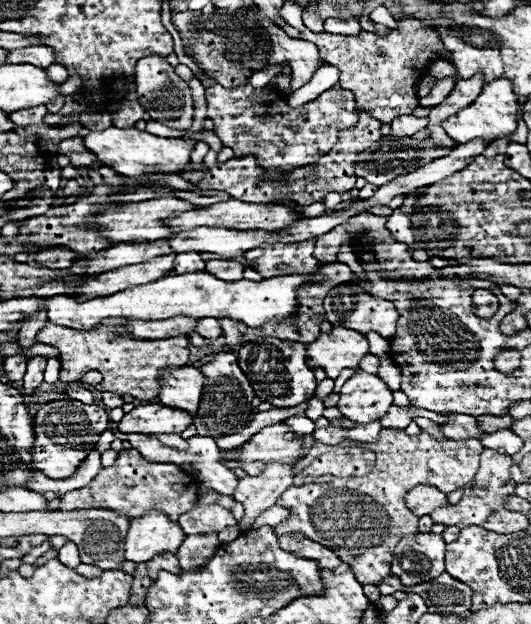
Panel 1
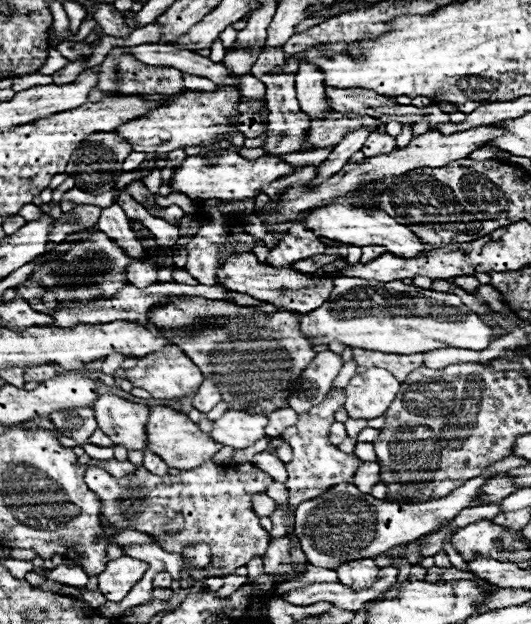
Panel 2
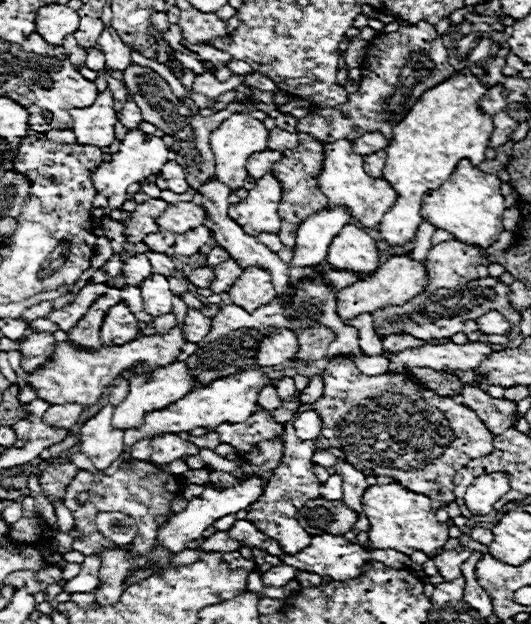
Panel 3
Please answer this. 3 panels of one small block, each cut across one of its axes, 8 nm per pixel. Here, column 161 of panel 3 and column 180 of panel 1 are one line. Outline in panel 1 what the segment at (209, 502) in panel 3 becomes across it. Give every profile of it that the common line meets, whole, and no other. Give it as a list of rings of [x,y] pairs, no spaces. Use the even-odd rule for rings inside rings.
[[[150,510],[144,518],[130,522],[130,530],[124,540],[124,558],[132,562],[148,562],[164,552],[176,554],[184,536],[182,528],[176,522],[170,522],[166,514]]]

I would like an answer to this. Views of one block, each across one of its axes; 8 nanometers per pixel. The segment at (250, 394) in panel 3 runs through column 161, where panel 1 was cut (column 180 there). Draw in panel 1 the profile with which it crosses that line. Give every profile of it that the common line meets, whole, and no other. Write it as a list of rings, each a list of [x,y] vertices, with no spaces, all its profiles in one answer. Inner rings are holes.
[[[140,404],[132,412],[124,414],[118,422],[118,430],[124,434],[180,434],[192,424],[192,416],[184,410],[162,404]]]

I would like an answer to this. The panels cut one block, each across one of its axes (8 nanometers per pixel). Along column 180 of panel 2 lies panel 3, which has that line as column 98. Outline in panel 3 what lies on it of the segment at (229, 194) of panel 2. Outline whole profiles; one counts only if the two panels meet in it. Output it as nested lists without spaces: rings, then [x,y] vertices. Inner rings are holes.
[[[134,128],[124,136],[120,144],[120,152],[112,154],[108,162],[98,164],[98,168],[92,172],[92,184],[98,194],[104,194],[108,198],[110,208],[122,208],[126,188],[134,182],[140,182],[142,178],[148,178],[150,174],[160,174],[162,166],[168,162],[166,156],[168,156],[168,148],[162,142],[162,138],[144,134],[140,128]]]

